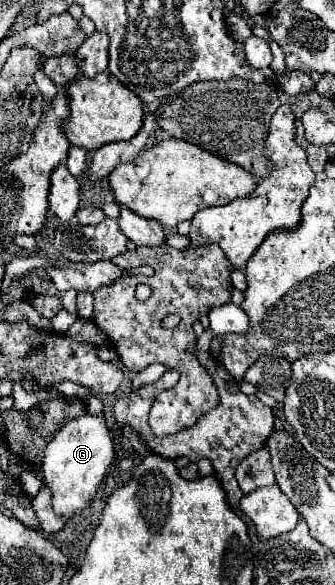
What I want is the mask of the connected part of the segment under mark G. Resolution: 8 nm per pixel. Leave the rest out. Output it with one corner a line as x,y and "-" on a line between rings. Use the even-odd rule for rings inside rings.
83,414
69,420
47,444
43,458
43,476
45,484
53,492
53,510
55,514
71,520
83,508
87,508
101,484
109,464
113,462
113,440
109,436
105,418
101,414

